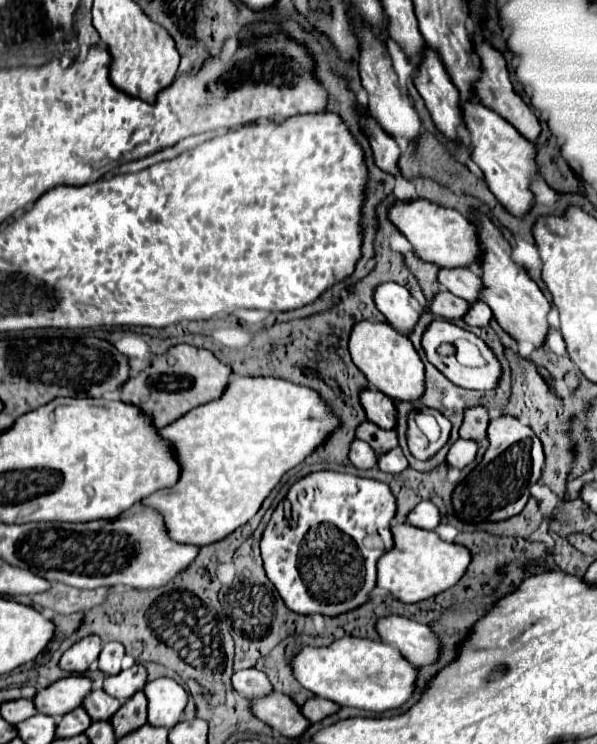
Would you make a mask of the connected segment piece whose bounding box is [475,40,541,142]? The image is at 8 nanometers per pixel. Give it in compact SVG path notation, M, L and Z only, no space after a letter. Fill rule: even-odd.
M475 40L475 46L479 48L479 56L483 60L483 80L479 82L479 86L475 86L477 98L481 100L483 106L491 108L493 112L497 112L501 118L505 118L523 138L535 142L541 134L541 124L537 120L537 116L533 114L533 110L521 100L519 94L515 94L513 84L509 80L509 70L507 70L507 62L503 58L503 54L499 50L495 50L491 44L483 42L483 40Z

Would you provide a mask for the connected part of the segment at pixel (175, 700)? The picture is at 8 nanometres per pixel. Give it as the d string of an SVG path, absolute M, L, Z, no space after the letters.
M157 678L153 682L147 682L145 686L147 696L147 722L153 726L173 728L185 712L187 706L187 692L181 684L177 684L171 678Z

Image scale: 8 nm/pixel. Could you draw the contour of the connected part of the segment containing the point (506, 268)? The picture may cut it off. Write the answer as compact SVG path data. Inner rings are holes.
M481 216L481 226L479 226L479 238L483 246L483 262L481 262L481 280L485 284L483 300L493 310L493 318L513 340L533 342L535 348L543 348L547 332L549 332L547 316L553 304L545 298L541 288L529 278L529 274L511 260L509 242L501 236L499 228L483 216Z

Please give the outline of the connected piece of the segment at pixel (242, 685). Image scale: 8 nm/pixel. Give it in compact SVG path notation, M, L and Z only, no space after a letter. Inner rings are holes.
M257 668L235 672L235 676L233 676L233 688L241 696L245 696L249 700L263 698L263 696L269 696L273 692L273 684L269 682L267 674L263 674Z

